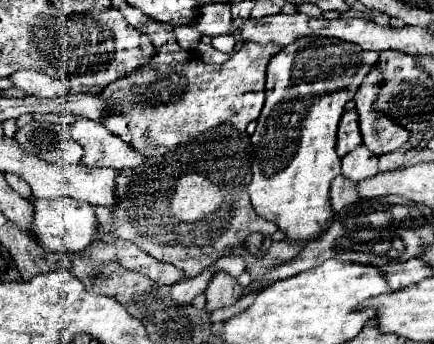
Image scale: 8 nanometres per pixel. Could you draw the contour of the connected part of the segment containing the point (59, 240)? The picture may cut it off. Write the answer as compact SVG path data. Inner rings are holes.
M73 198L35 200L31 236L39 248L47 252L83 252L85 246L93 240L95 230L97 230L97 220L91 204L75 202Z

